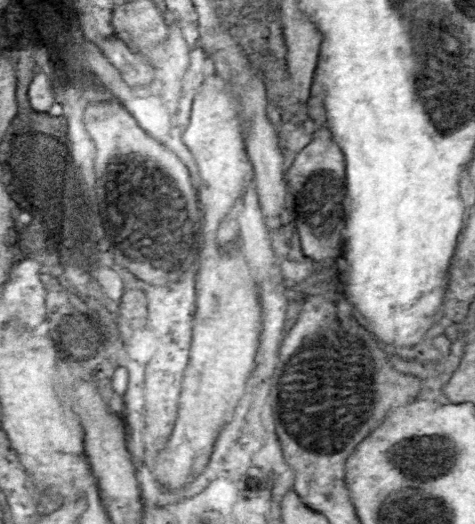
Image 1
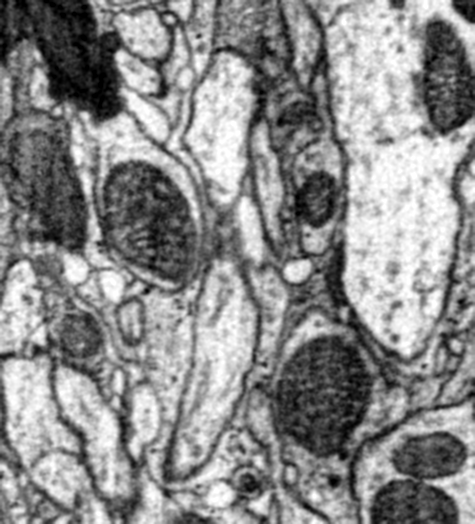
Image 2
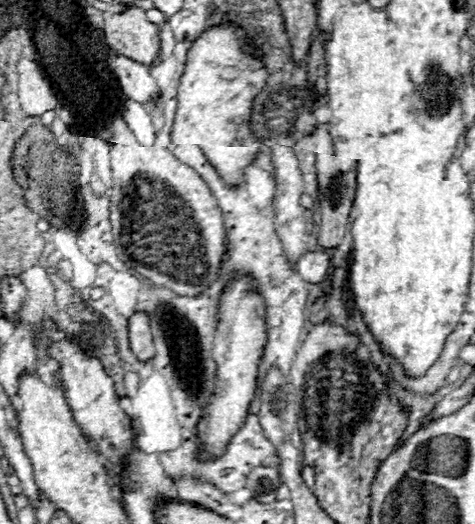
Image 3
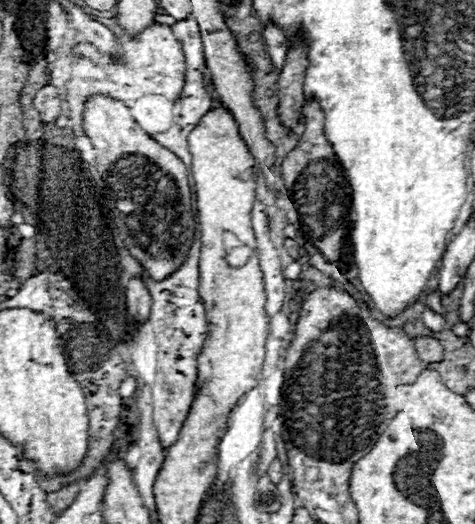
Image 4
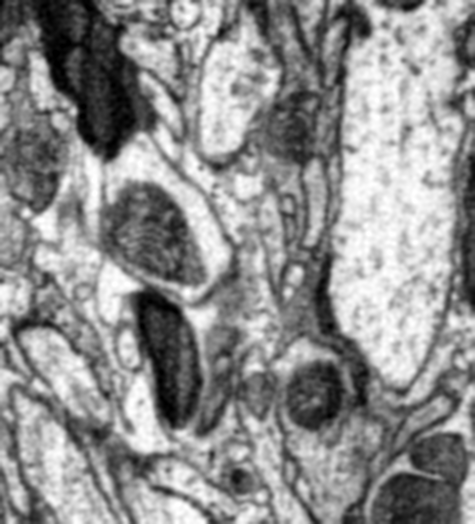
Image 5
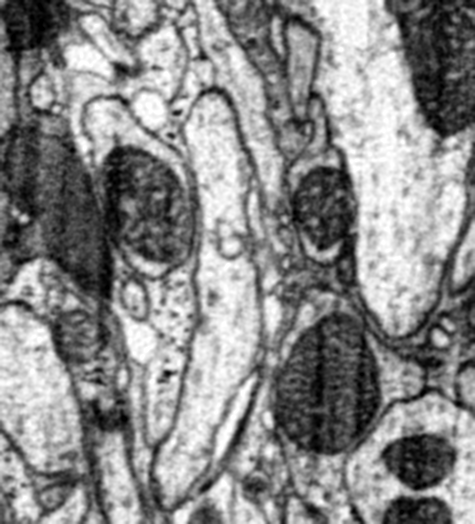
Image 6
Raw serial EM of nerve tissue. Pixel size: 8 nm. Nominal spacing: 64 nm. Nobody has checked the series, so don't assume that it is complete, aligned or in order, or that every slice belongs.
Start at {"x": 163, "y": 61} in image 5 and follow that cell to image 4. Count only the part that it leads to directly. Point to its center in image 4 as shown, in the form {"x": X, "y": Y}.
{"x": 135, "y": 9}

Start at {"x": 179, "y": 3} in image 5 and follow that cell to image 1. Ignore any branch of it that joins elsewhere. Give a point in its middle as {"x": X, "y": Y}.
{"x": 179, "y": 2}

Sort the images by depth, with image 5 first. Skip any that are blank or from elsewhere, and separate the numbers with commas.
5, 3, 2, 1, 6, 4

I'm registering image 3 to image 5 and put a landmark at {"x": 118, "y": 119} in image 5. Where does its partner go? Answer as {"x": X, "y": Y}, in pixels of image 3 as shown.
{"x": 105, "y": 119}

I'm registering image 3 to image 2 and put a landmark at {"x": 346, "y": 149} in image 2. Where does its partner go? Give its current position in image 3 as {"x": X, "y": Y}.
{"x": 339, "y": 140}

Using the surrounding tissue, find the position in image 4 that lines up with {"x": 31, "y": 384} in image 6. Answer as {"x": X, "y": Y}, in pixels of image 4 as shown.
{"x": 36, "y": 395}

